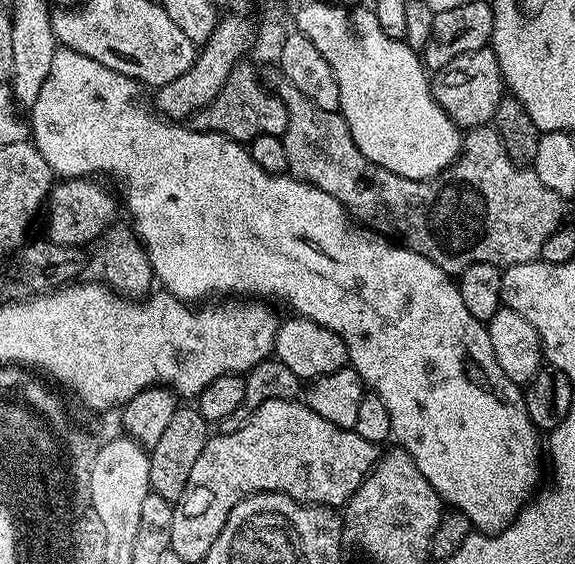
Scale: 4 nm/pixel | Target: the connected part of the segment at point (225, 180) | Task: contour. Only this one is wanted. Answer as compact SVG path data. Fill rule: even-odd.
M57 50L50 65L50 77L46 77L46 85L42 85L42 93L38 93L38 101L34 101L30 109L31 142L46 161L53 176L65 181L100 177L103 171L113 175L120 182L119 194L122 196L123 206L124 203L128 206L128 215L132 218L131 230L136 232L136 238L144 246L155 282L160 282L159 286L176 299L204 301L207 300L204 299L207 295L212 294L220 295L216 297L259 297L264 301L281 299L286 306L296 310L293 312L297 316L318 321L318 325L338 333L346 345L352 370L358 372L365 388L371 394L382 397L382 402L386 404L386 409L390 412L392 439L403 447L406 453L410 453L414 465L418 465L422 477L426 477L426 481L434 485L441 500L449 508L461 511L477 532L495 533L508 526L525 506L526 500L537 486L535 483L540 479L542 435L530 421L530 413L526 413L521 384L510 381L510 377L503 375L502 365L498 365L498 357L494 357L494 345L490 345L487 326L470 314L470 309L466 309L457 280L449 272L434 265L434 261L401 247L364 224L356 222L338 200L330 197L330 193L322 193L322 189L294 179L291 174L271 175L258 169L258 164L254 162L254 157L245 144L236 143L225 135L215 135L213 131L193 131L191 126L181 125L176 121L152 123L153 112L150 110L149 100L148 103L144 100L143 93L145 94L141 84L135 79L106 69L98 61L80 55L77 51Z

